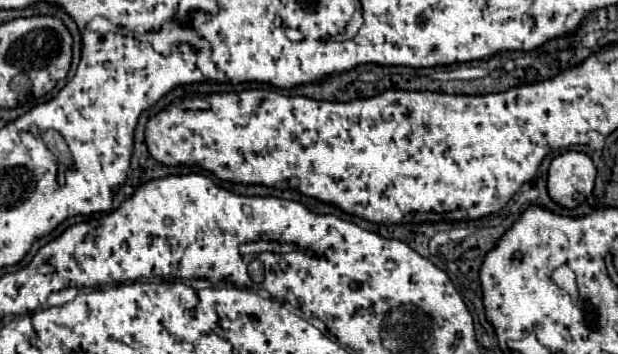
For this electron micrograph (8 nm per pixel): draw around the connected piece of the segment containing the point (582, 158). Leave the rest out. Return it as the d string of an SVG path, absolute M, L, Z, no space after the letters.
M575 150L563 152L555 156L549 166L547 192L553 202L565 208L575 208L577 194L591 196L595 174L595 166L587 154Z

